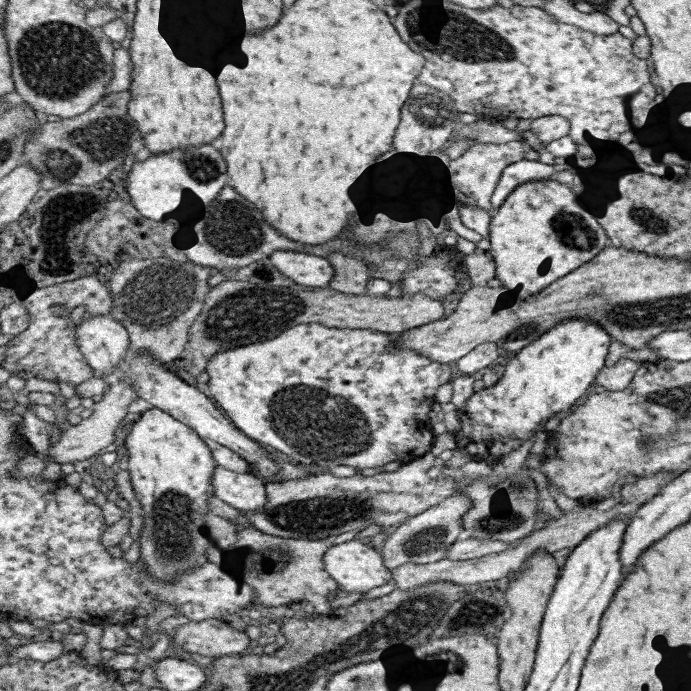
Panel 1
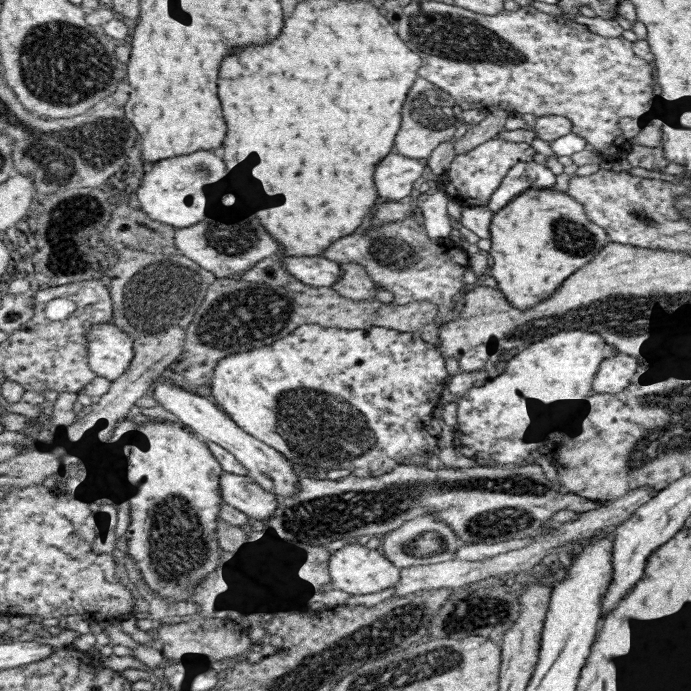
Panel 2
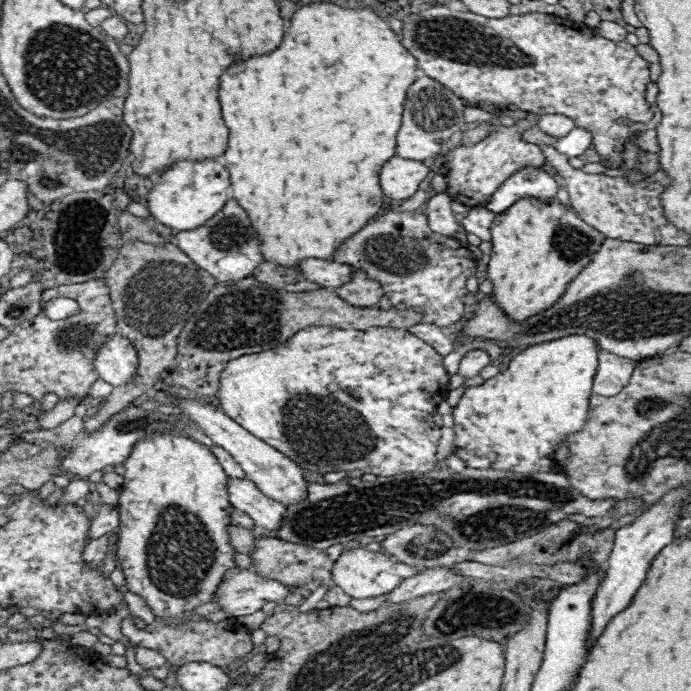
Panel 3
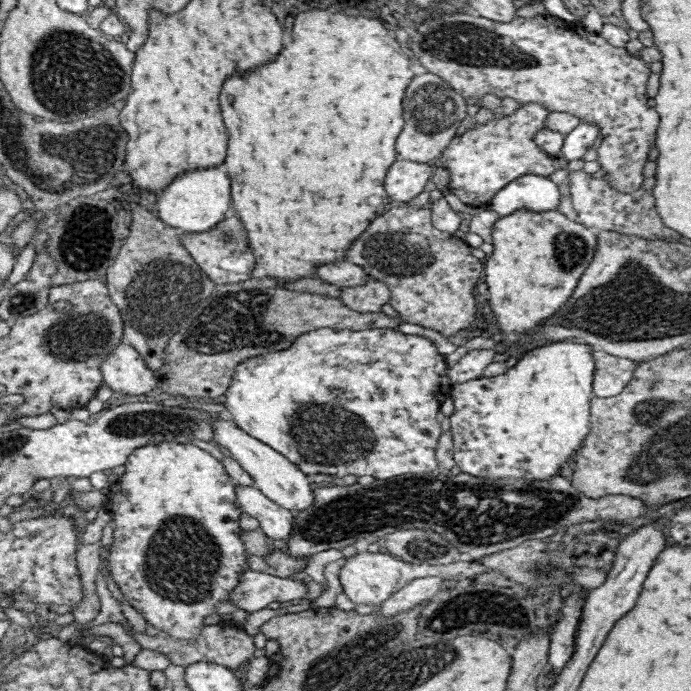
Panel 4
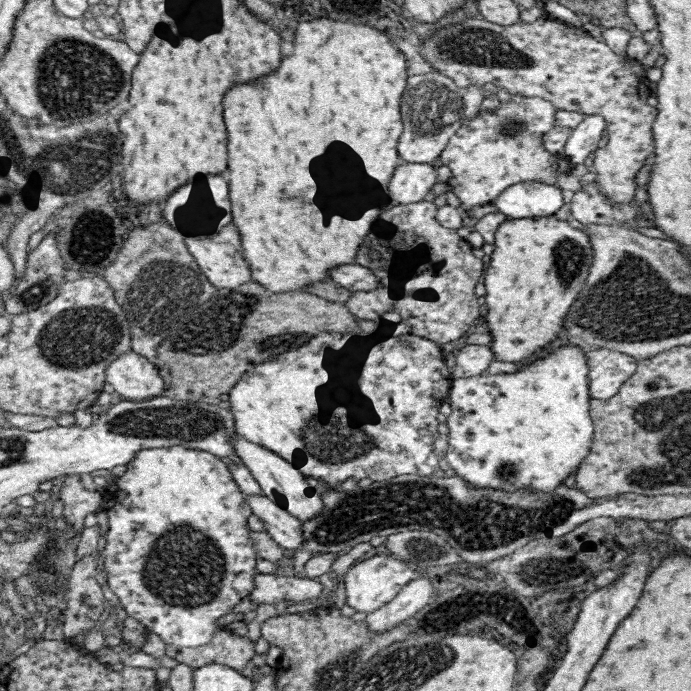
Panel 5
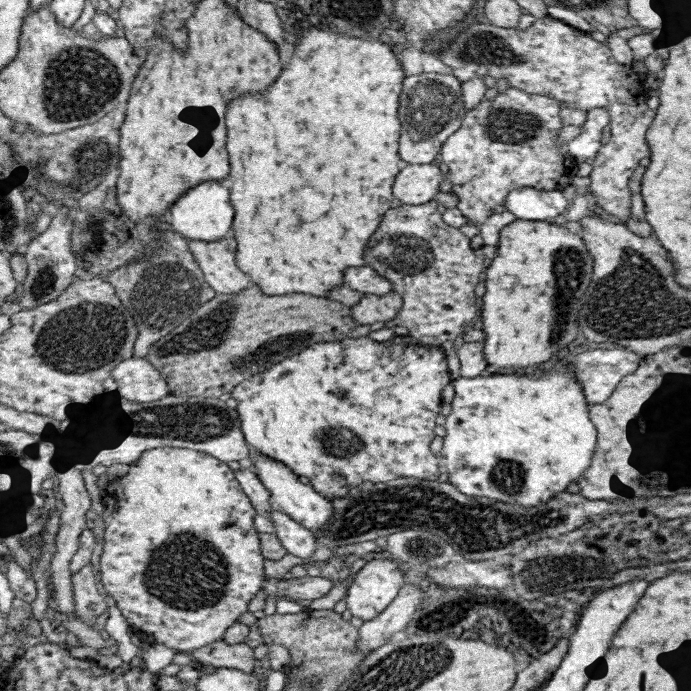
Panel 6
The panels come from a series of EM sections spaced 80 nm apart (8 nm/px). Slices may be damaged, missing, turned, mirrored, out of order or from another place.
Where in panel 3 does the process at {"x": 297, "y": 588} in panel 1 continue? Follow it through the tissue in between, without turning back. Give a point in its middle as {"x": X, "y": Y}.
{"x": 291, "y": 564}

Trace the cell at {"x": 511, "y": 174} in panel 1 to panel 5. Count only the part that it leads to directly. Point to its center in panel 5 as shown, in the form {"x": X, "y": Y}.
{"x": 533, "y": 199}

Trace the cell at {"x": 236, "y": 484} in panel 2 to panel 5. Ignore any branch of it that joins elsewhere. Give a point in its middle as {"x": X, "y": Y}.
{"x": 284, "y": 529}

